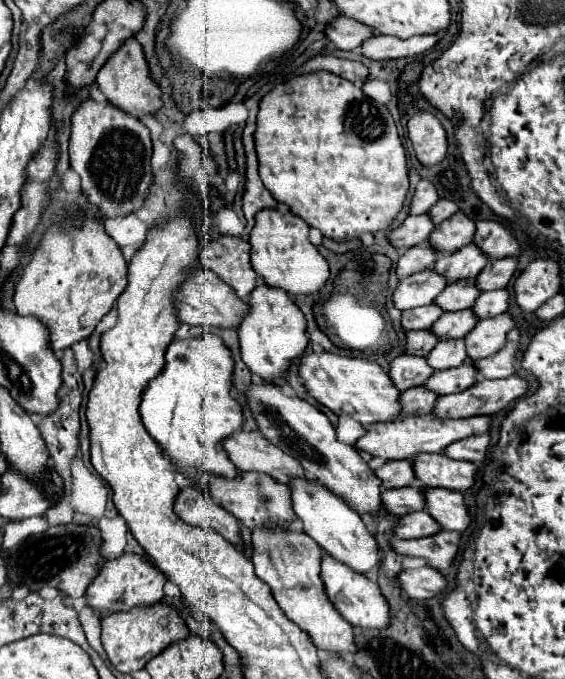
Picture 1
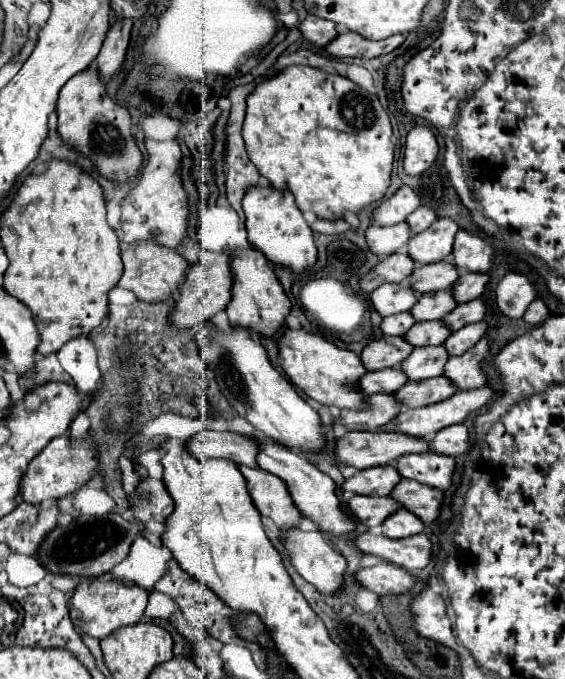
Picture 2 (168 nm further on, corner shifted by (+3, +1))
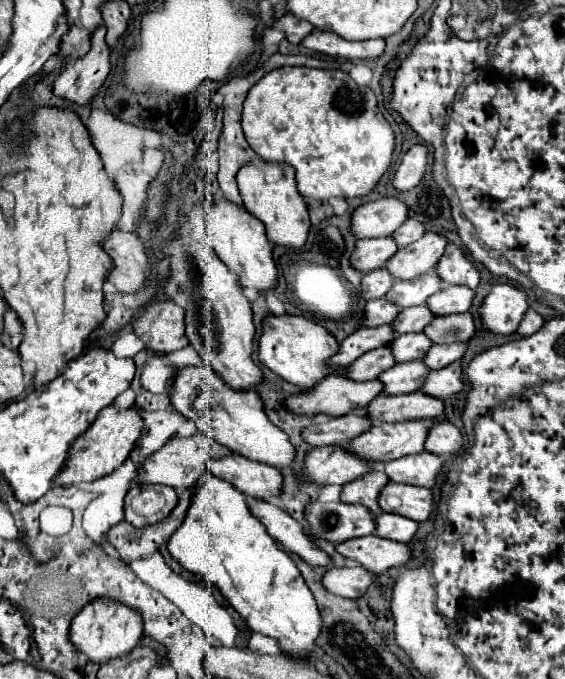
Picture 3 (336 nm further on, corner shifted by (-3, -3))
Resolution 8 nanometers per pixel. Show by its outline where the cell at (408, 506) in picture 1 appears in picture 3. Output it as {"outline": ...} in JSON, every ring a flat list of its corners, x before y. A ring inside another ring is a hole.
{"outline":[[313,502,307,508,307,520,311,522,313,538,323,538,333,544,375,532,375,516,359,504]]}

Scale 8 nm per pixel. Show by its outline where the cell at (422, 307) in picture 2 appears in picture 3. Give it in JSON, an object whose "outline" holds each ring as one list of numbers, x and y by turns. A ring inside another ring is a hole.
{"outline":[[413,306,407,310,399,312,399,318,393,322,395,332,397,334,405,334,405,332,423,332,423,328,435,318,435,314,431,314,429,306]]}

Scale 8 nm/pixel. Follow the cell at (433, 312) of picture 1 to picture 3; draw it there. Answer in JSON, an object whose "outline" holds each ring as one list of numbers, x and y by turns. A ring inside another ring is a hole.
{"outline":[[383,324,377,328,361,328,353,334,349,334,343,342,339,352,331,358,335,366,349,366,355,358,365,354,367,350,379,348,379,346,389,346,395,340,395,330,391,324]]}

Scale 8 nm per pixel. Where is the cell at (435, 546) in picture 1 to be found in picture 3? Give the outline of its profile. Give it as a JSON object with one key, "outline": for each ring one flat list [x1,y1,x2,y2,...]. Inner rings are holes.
{"outline":[[375,534,351,538,343,544,337,544,337,552,345,558,357,560,363,568,385,574,391,568,401,568,411,562,411,548,399,542,391,542,387,538,379,538]]}

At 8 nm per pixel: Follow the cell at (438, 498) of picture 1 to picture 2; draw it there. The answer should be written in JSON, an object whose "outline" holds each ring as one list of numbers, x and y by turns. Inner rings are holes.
{"outline":[[401,480,393,492,391,498,399,502,405,510,413,512,417,518,421,518,425,524,431,524,439,516,443,492,431,486,425,486,421,482,409,482]]}

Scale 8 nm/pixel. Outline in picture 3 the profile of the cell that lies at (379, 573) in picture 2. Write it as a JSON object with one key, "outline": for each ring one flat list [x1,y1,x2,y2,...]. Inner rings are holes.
{"outline":[[331,568,323,576,323,586,333,594,343,598,359,598,367,592,367,588,377,580,375,574,369,570,359,568]]}

